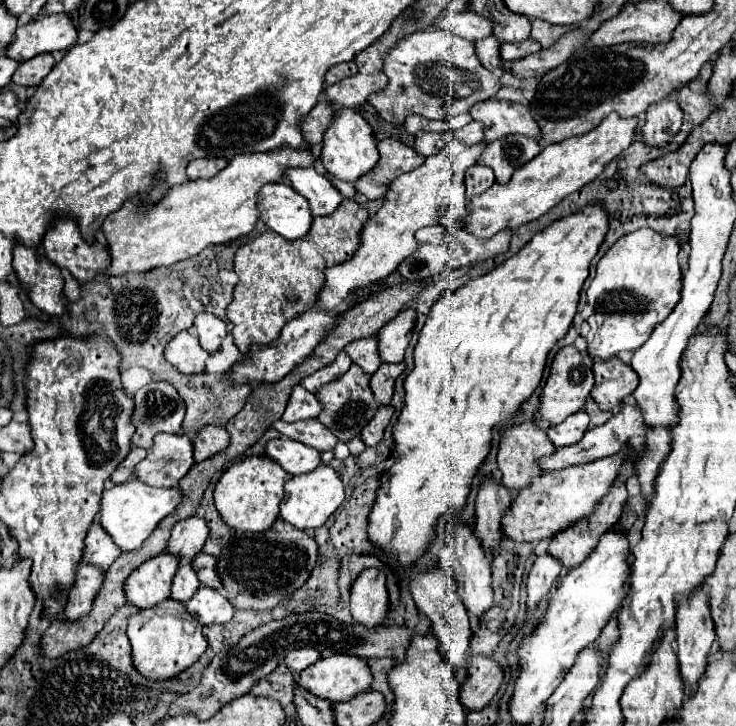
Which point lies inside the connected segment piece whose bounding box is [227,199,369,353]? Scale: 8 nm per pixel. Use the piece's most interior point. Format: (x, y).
(278, 279)

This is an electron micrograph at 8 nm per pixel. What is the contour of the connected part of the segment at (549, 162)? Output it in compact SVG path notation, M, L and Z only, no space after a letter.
M611 113L601 121L601 125L581 137L571 137L569 141L559 141L557 145L549 143L533 161L519 167L507 185L495 183L489 191L471 199L471 209L465 217L465 227L481 237L489 239L499 229L511 227L517 229L529 221L535 221L551 207L561 203L567 195L579 191L587 183L591 183L603 169L617 159L637 137L639 119L623 119L617 113Z

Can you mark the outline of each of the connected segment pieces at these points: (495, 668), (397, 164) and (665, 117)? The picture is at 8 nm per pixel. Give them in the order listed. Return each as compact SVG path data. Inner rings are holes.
M475 655L469 659L469 679L465 681L459 697L469 709L483 709L503 685L503 667L485 655Z
M393 137L383 139L377 149L381 155L377 167L355 183L357 193L363 193L367 199L383 199L395 177L421 167L425 161L425 157L415 153L413 147L407 147Z
M667 97L659 103L649 105L647 123L641 129L641 139L647 147L665 149L679 133L681 123L683 123L683 113L679 109L679 103Z

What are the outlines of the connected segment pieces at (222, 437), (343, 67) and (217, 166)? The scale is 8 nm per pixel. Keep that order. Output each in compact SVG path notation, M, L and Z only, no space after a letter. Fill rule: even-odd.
M205 425L197 437L193 439L193 451L195 451L195 461L205 461L217 453L221 453L229 445L229 433L225 427L215 427L215 425Z
M347 61L347 63L339 63L335 67L331 67L325 75L325 85L331 85L331 83L337 83L349 75L355 75L357 73L357 65L355 61Z
M213 157L213 159L197 159L197 161L191 161L189 163L187 177L191 181L195 181L195 179L209 179L209 177L217 175L225 165L227 165L227 159L219 159L219 157Z

